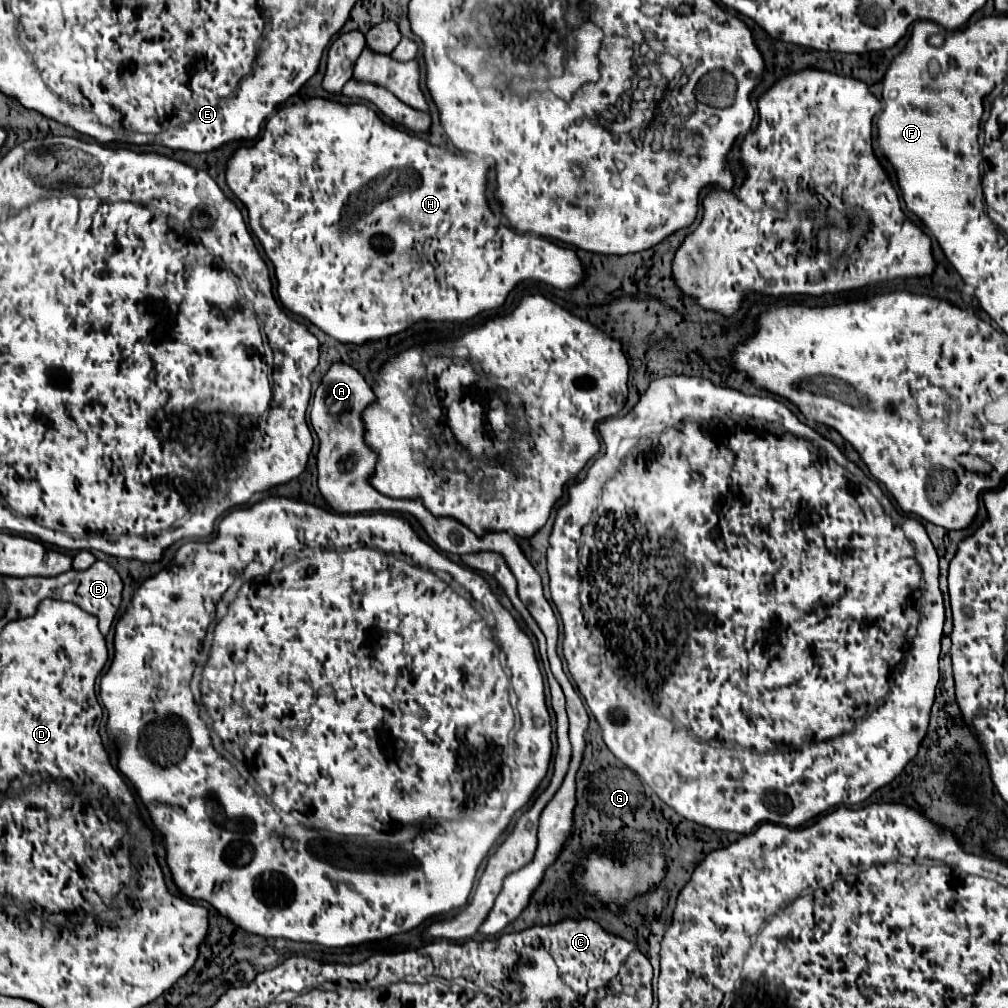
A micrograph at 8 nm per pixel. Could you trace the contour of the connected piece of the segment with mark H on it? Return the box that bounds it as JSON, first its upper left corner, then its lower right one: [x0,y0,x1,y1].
[227,99,585,345]

